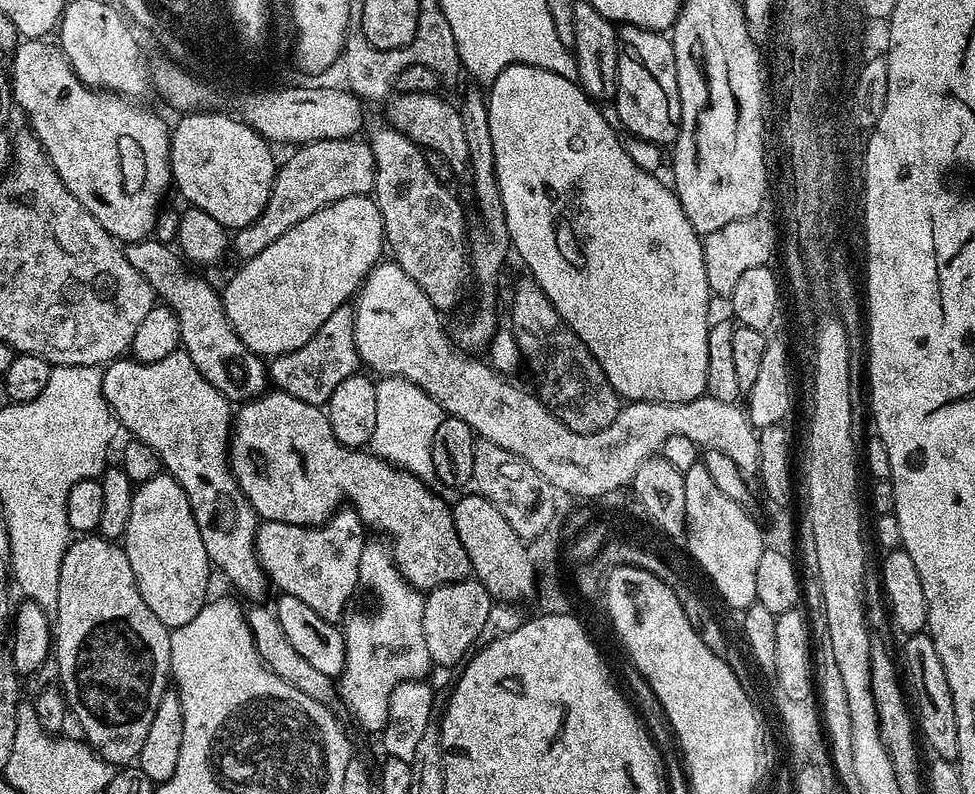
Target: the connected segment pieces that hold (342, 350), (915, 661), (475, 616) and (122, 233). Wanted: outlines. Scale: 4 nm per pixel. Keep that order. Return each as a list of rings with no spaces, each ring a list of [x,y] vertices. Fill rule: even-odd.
[[[345,306],[334,310],[334,314],[330,314],[330,318],[322,322],[322,326],[318,326],[318,334],[314,334],[314,338],[310,338],[306,346],[288,352],[285,356],[275,357],[270,364],[270,380],[279,391],[298,398],[298,402],[310,402],[317,406],[324,406],[327,405],[330,394],[334,394],[334,390],[342,382],[346,382],[346,378],[357,375],[360,367],[360,355],[354,342],[354,312],[351,307]]]
[[[927,631],[916,632],[903,642],[904,668],[908,671],[912,692],[916,695],[914,708],[918,713],[919,735],[923,743],[925,740],[936,751],[939,759],[955,761],[958,757],[958,718],[954,714],[954,698],[950,694],[950,682],[946,682],[942,658],[938,658],[938,650],[934,650],[934,642]]]
[[[475,578],[443,584],[425,595],[422,634],[426,637],[426,650],[430,650],[433,665],[440,667],[441,664],[444,668],[459,665],[473,651],[482,626],[486,626],[486,618],[490,618],[493,603],[492,595]]]
[[[21,39],[10,57],[10,79],[12,99],[15,107],[28,115],[27,127],[44,147],[58,178],[98,218],[98,222],[114,239],[124,244],[133,244],[149,239],[160,216],[160,203],[168,188],[173,187],[172,179],[172,137],[170,124],[160,116],[139,108],[139,103],[114,92],[105,92],[88,87],[81,82],[78,74],[65,58],[63,50],[47,39]]]

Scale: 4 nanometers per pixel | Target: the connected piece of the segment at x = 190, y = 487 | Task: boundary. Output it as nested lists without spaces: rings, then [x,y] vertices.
[[[177,350],[162,362],[144,364],[140,360],[121,358],[113,360],[103,369],[100,389],[112,415],[116,417],[119,427],[124,428],[135,439],[146,442],[150,450],[158,454],[161,465],[167,475],[172,476],[186,490],[186,498],[190,498],[190,510],[194,510],[194,522],[198,522],[198,534],[202,534],[202,542],[206,545],[206,554],[217,573],[220,572],[245,596],[248,602],[260,602],[270,589],[268,575],[256,557],[256,530],[258,517],[250,502],[242,494],[238,482],[232,473],[230,463],[230,437],[234,431],[233,405],[220,393],[190,362],[188,353]]]

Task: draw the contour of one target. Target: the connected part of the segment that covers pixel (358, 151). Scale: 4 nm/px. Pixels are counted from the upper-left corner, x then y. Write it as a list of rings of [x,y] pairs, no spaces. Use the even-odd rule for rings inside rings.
[[[360,138],[347,140],[315,140],[312,144],[302,144],[288,161],[281,163],[276,170],[276,181],[272,184],[272,193],[259,218],[250,226],[239,229],[234,236],[234,252],[240,255],[241,261],[254,258],[254,254],[262,254],[270,242],[275,242],[290,230],[290,226],[298,226],[302,218],[310,218],[318,210],[330,206],[347,196],[367,196],[376,187],[376,166],[374,154],[368,142]]]

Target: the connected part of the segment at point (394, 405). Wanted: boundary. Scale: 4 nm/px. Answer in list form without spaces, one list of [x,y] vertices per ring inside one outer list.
[[[385,376],[377,379],[375,386],[378,410],[370,445],[372,455],[382,457],[389,464],[395,464],[420,480],[435,481],[432,439],[444,420],[444,409],[437,400],[430,398],[430,394],[426,394],[426,390],[422,390],[406,378]]]

